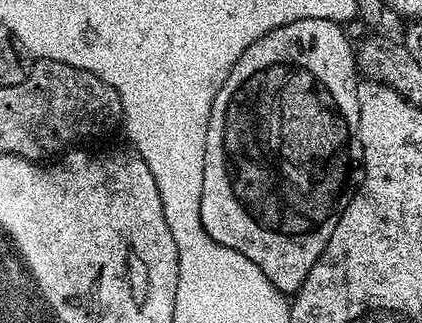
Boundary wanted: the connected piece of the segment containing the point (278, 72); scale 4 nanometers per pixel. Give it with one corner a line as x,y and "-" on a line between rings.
297,19
293,23
285,23
285,27
277,27
273,31
269,31
269,35
261,35
261,39
257,39
257,43
253,43
249,47
249,51
245,51
245,55
241,55
241,59
237,59
233,71
229,71
229,79
225,79
221,91
217,91
217,99
213,99
213,111
209,115
209,127
205,139
205,179
201,183
201,223
214,241
245,255
245,259
253,259
253,263
257,263
257,267
261,267
261,271
265,271
269,283
273,283
273,287
277,287
285,295
294,295
301,287
301,283
305,283
305,275
309,275
309,271
313,271
313,263
317,263
317,259
321,259
321,251
325,251
325,243
329,243
329,235
333,235
333,227
337,227
345,207
351,202
351,196
356,193
359,183
363,179
363,148
359,138
359,108
357,107
357,87
361,77
357,72
357,53
353,48
353,41
351,45
351,41
343,29
346,28
340,22
329,19

